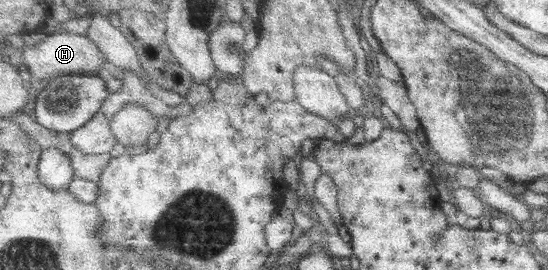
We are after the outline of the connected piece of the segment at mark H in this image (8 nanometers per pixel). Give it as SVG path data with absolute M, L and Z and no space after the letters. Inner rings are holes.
M53 34L45 42L37 44L37 48L25 50L25 62L29 64L33 76L47 78L61 77L62 75L100 75L103 64L108 60L103 51L93 42L87 34Z

